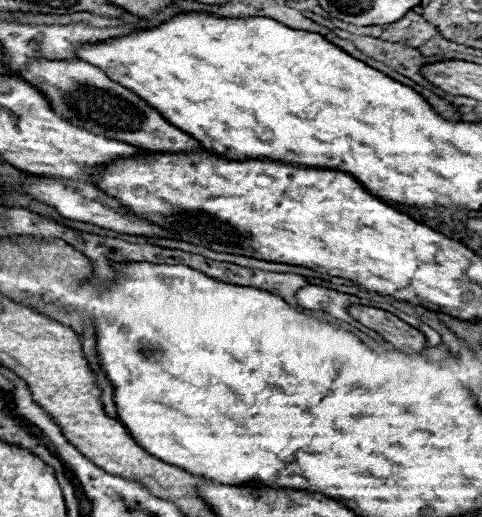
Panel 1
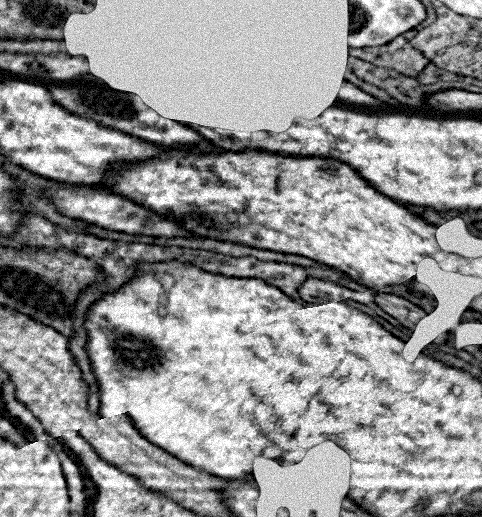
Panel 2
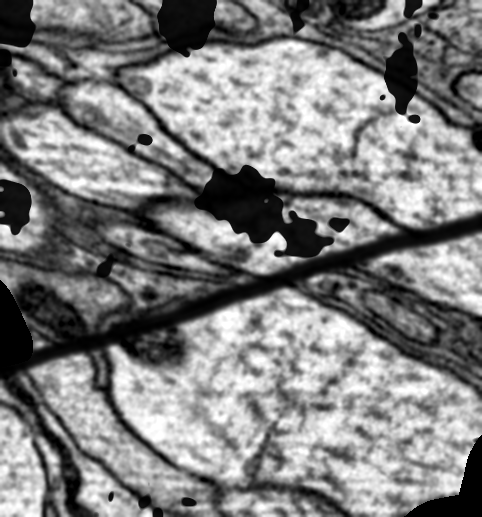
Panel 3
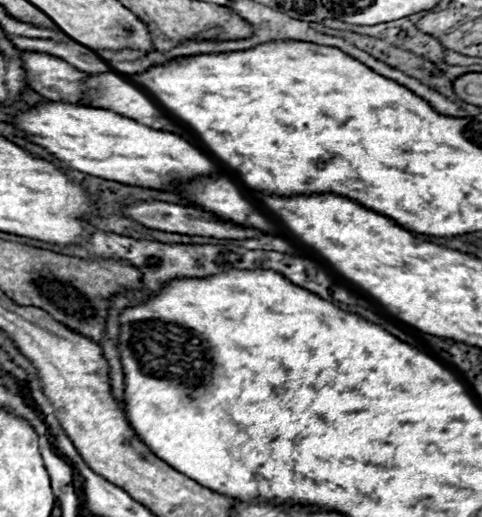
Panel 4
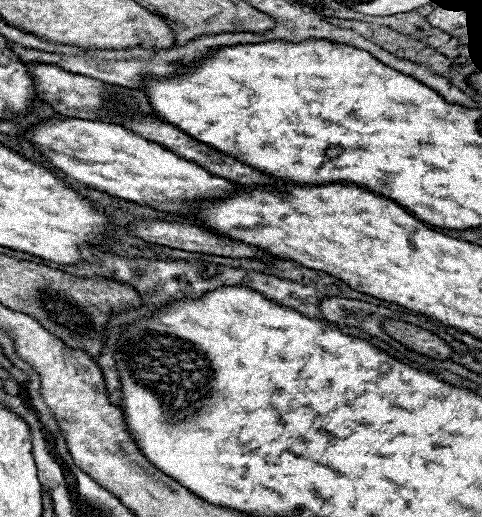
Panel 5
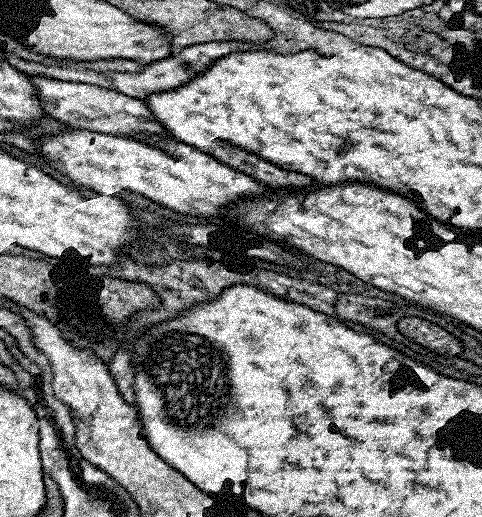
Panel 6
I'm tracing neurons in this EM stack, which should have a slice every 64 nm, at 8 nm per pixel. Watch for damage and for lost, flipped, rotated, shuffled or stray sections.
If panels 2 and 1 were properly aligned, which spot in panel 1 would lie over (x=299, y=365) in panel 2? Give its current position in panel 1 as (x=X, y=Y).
(x=292, y=382)

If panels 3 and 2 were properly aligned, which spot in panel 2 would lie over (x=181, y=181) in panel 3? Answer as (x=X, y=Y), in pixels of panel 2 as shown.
(x=165, y=149)

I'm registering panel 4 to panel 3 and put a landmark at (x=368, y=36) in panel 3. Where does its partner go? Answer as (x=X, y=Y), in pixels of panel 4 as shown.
(x=359, y=35)

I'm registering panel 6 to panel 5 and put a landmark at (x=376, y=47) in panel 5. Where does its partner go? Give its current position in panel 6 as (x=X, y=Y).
(x=386, y=42)

